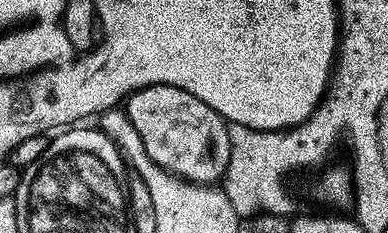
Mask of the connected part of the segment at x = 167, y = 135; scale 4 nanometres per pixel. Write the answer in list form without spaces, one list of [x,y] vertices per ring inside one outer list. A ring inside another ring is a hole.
[[[170,85],[140,89],[128,98],[127,116],[145,148],[145,154],[160,168],[193,185],[216,186],[224,182],[231,163],[231,141],[225,118],[195,95]]]

